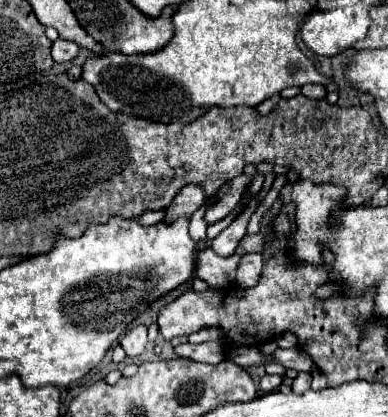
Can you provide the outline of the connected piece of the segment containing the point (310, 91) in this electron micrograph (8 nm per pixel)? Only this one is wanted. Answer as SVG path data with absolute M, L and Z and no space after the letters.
M315 83L303 85L303 87L301 87L301 93L303 93L305 97L313 97L313 99L323 99L323 97L327 95L325 87L323 87L323 85L315 85Z

